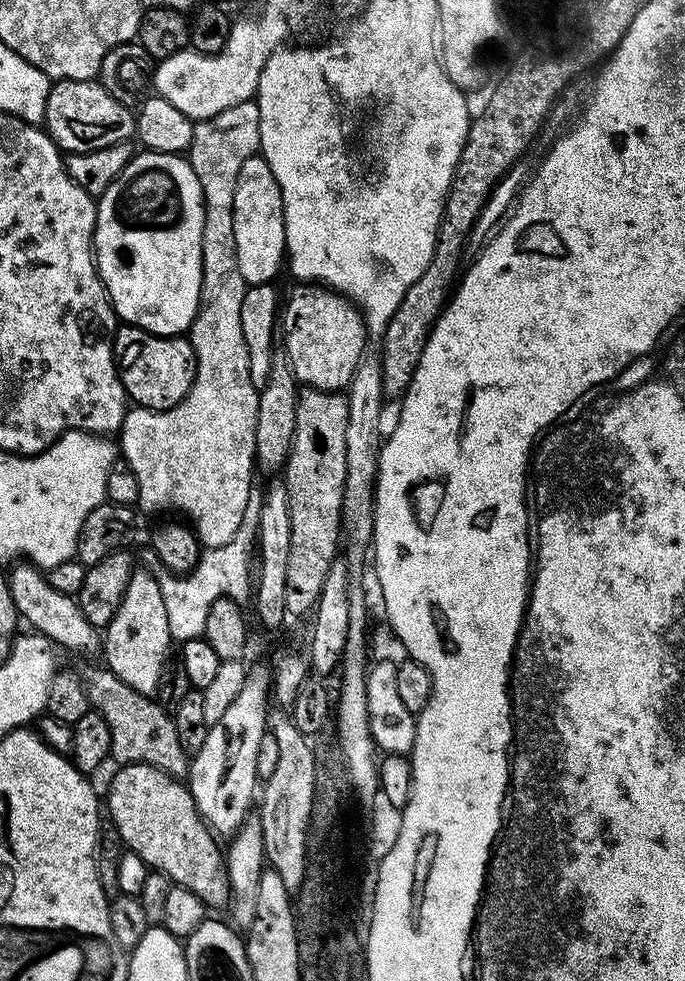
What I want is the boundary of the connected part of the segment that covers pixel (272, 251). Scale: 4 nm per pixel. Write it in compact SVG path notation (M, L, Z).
M257 154L242 162L238 186L234 186L234 246L238 250L238 270L245 285L270 284L286 260L288 230L282 206L282 190L274 170Z

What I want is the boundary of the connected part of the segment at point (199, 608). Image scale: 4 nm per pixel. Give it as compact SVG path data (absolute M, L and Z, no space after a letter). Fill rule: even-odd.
M241 530L237 533L228 545L218 546L211 550L205 551L201 555L200 563L187 574L164 574L159 577L160 589L162 590L162 598L166 602L166 618L170 622L170 634L173 641L183 642L185 640L194 640L204 635L204 627L206 626L207 614L210 613L210 606L218 598L228 596L232 600L241 602L247 601L250 596L250 584L248 588L248 567L253 567L254 556L248 551L253 551L254 536L248 530Z

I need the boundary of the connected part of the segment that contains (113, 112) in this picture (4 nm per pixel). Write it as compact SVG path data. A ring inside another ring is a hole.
M96 78L57 80L46 98L43 127L64 154L93 152L102 146L114 146L114 142L131 141L136 135L136 112L128 109L119 98L108 92Z

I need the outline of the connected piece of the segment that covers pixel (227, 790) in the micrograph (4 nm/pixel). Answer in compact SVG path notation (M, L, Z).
M249 676L244 680L241 693L234 696L233 705L225 711L219 725L209 727L204 744L191 757L189 788L204 823L217 835L233 835L253 809L258 792L258 760L268 732L269 710L270 686L267 679L265 682L262 678Z

